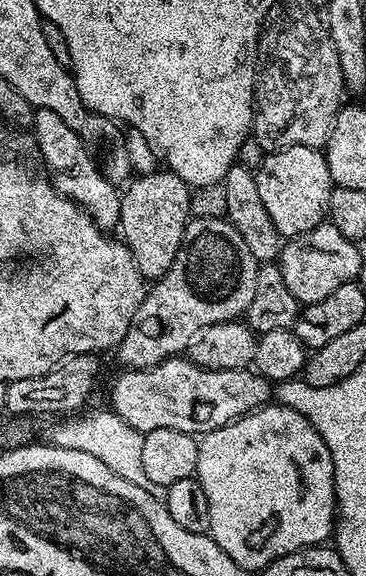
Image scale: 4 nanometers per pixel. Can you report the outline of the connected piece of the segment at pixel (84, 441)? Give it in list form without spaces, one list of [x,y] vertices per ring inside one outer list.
[[[104,409],[93,415],[87,415],[84,419],[75,419],[68,427],[57,428],[49,439],[54,446],[81,449],[81,453],[90,453],[92,457],[97,457],[97,461],[109,465],[109,469],[113,469],[113,473],[117,473],[117,477],[125,477],[125,481],[133,481],[133,485],[154,492],[156,485],[153,481],[149,481],[143,468],[141,454],[145,445],[143,437],[144,432],[133,429],[133,425],[129,425],[129,421],[121,421],[121,417],[116,411]]]

